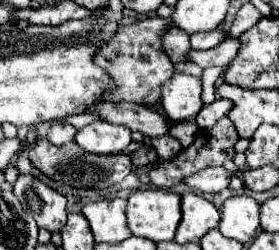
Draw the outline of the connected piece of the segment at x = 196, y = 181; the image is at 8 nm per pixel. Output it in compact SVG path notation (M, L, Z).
M208 167L198 171L196 175L188 177L184 183L190 185L194 191L202 191L202 193L220 193L222 189L226 189L230 185L230 179L234 175L242 175L242 169L238 171L226 171L224 167Z

